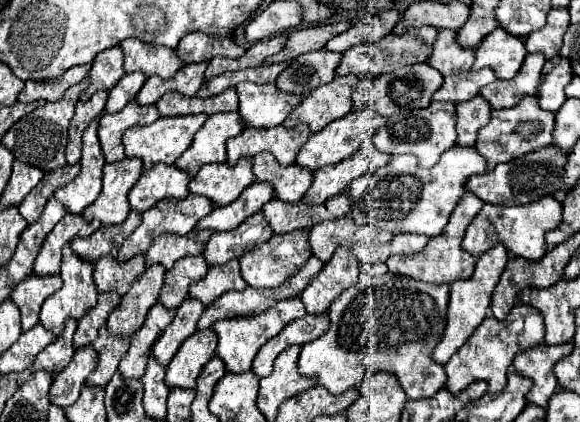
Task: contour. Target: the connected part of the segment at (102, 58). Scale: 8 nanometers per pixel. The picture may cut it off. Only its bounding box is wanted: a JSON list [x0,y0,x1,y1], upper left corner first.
[80,45,124,99]

